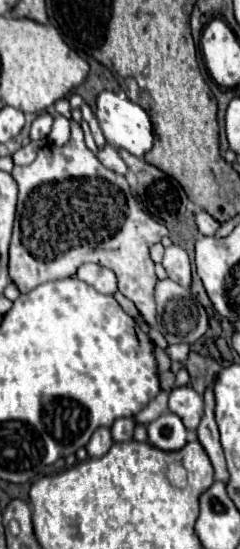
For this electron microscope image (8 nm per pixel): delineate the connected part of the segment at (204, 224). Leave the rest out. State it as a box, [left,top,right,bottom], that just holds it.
[196,211,220,235]

